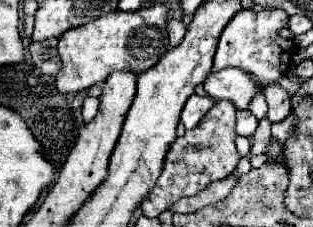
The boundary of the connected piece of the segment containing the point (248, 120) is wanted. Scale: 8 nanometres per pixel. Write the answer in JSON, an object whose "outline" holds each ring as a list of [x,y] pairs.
{"outline":[[[239,110],[237,114],[237,134],[239,136],[253,136],[259,120],[249,110]]]}

